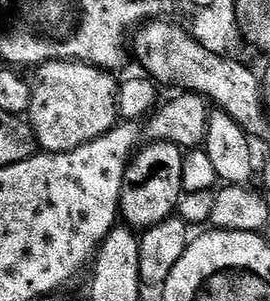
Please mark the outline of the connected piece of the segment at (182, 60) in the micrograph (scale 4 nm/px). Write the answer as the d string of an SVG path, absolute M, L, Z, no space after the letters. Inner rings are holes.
M150 20L140 27L131 38L131 54L137 57L144 73L154 82L165 86L178 86L181 92L192 92L209 99L213 95L213 70L221 66L217 54L203 48L188 29L172 26L169 20Z

